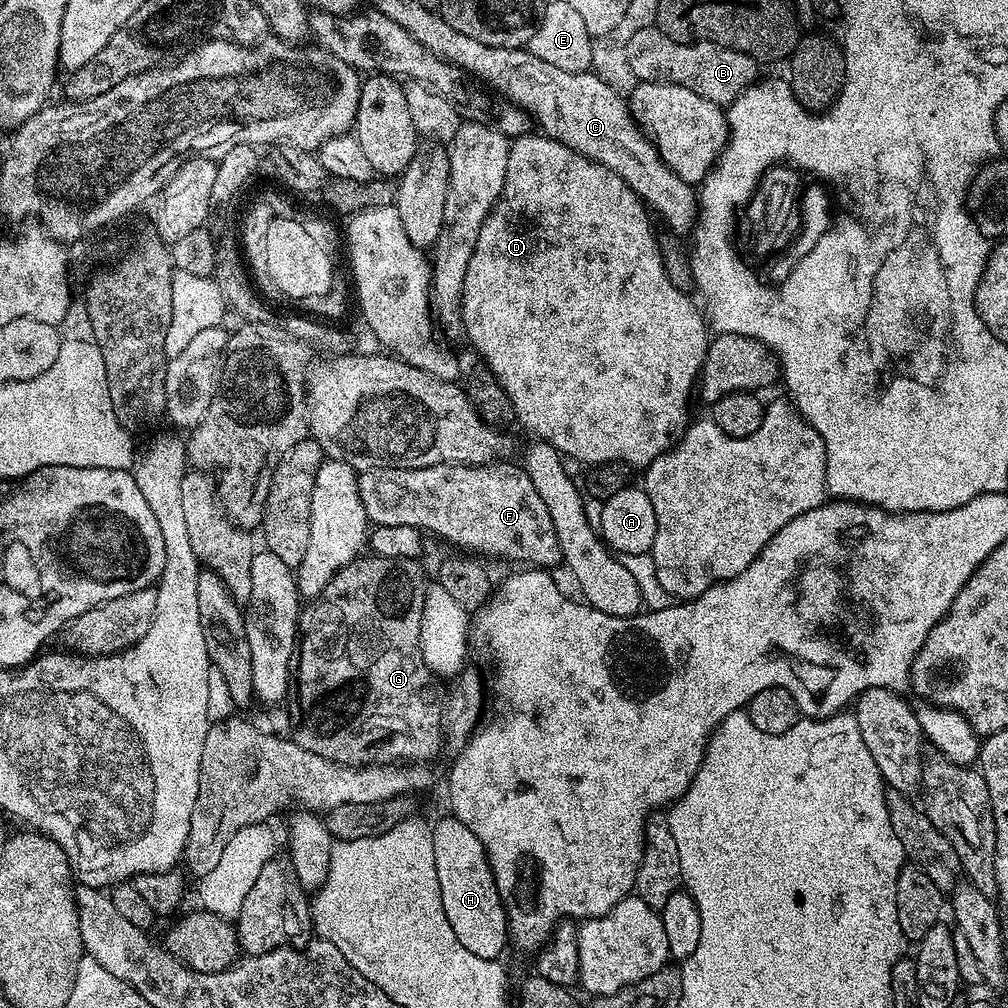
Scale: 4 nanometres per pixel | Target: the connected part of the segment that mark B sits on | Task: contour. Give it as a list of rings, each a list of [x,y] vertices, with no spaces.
[[[655,26],[638,30],[630,38],[627,57],[630,58],[631,70],[640,82],[663,80],[666,84],[686,86],[686,90],[694,90],[694,94],[710,98],[710,102],[721,106],[731,104],[738,94],[758,80],[758,62],[753,56],[705,40],[694,44],[678,44]]]

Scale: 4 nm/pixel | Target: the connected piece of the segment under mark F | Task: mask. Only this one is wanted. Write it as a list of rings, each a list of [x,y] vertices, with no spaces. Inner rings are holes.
[[[497,462],[494,464],[435,464],[434,466],[426,466],[425,468],[374,468],[364,470],[359,473],[360,481],[358,482],[358,494],[362,498],[362,506],[366,510],[369,521],[376,526],[414,526],[423,530],[425,533],[433,532],[436,536],[441,536],[444,540],[450,540],[454,544],[458,544],[459,549],[472,550],[468,548],[477,548],[480,552],[485,552],[488,556],[501,556],[504,560],[517,560],[517,565],[531,566],[536,570],[552,570],[555,564],[561,563],[560,547],[558,546],[558,534],[554,534],[554,522],[550,518],[549,512],[546,510],[542,497],[538,494],[538,490],[534,490],[534,482],[530,482],[530,478],[525,474],[523,467],[519,463],[504,464],[505,462]]]

